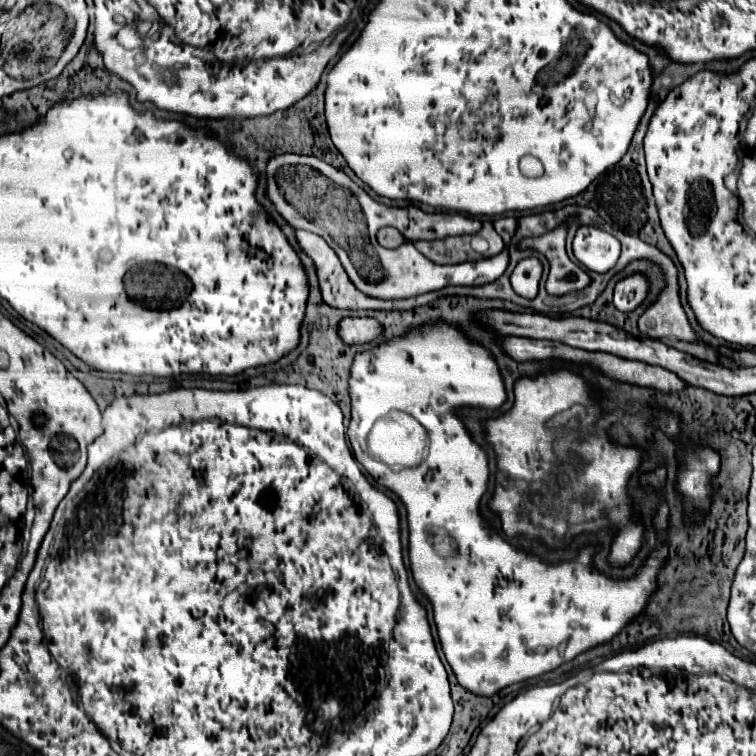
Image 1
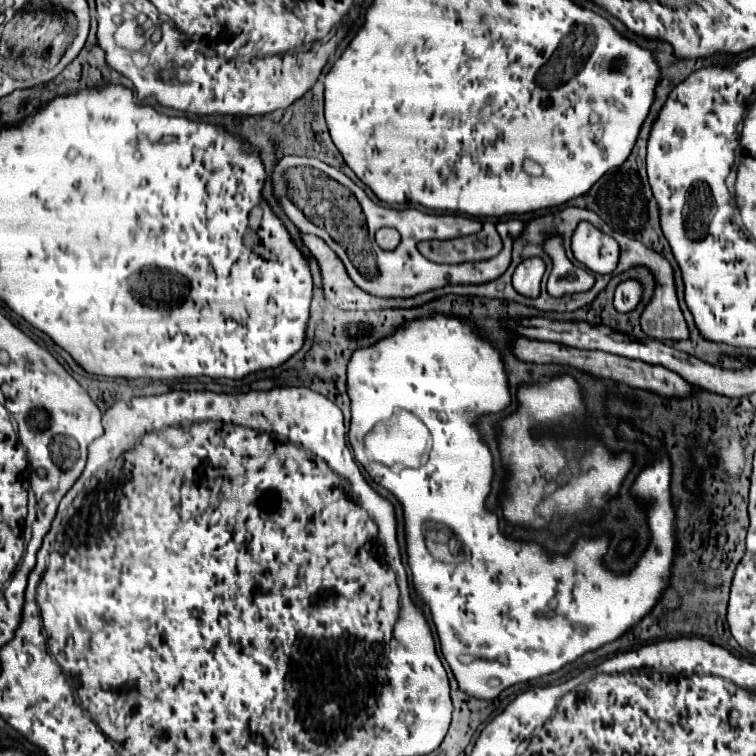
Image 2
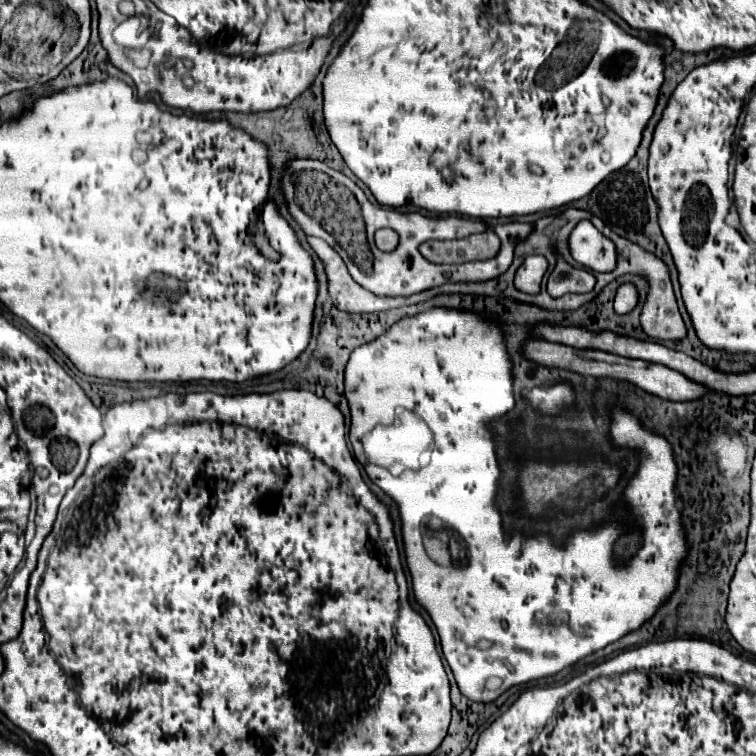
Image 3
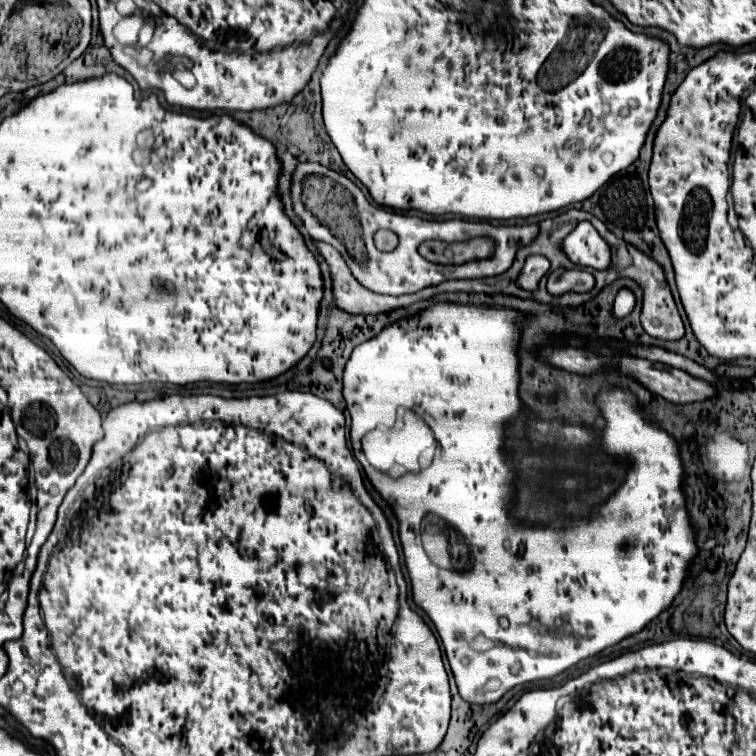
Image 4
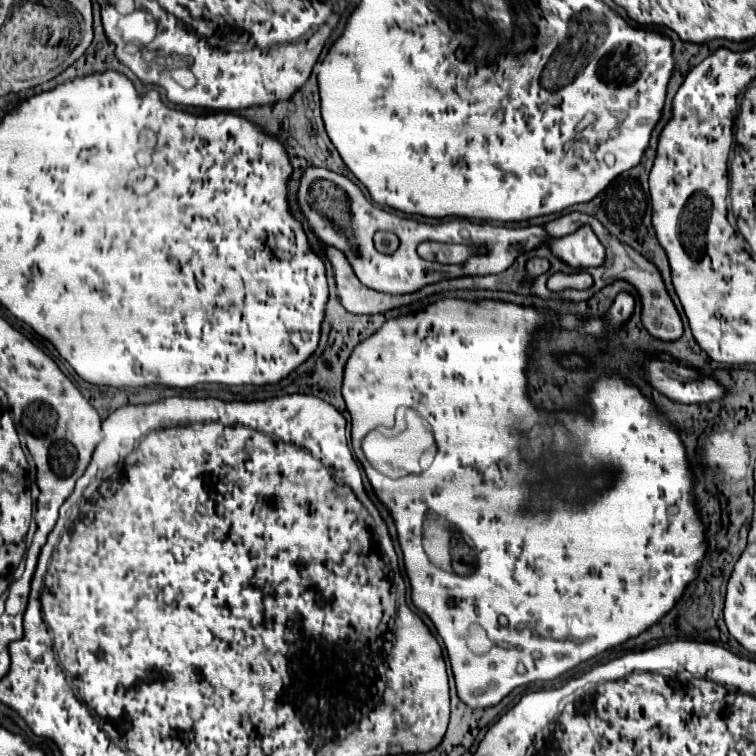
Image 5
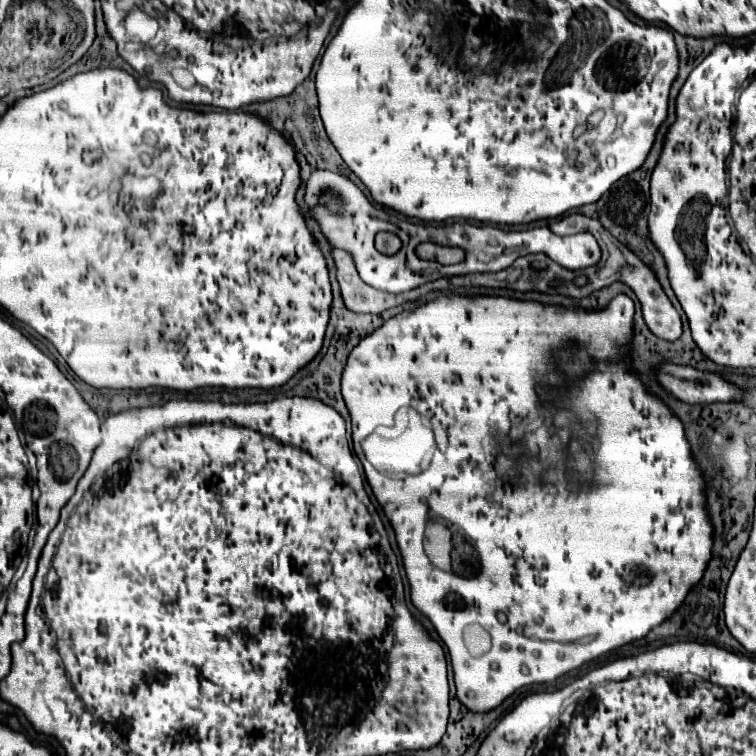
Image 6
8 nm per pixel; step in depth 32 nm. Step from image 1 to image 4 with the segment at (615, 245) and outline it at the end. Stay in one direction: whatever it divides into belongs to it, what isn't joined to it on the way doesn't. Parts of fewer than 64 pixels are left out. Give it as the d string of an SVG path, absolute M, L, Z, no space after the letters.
M580 222L564 240L568 258L584 268L590 268L590 222Z

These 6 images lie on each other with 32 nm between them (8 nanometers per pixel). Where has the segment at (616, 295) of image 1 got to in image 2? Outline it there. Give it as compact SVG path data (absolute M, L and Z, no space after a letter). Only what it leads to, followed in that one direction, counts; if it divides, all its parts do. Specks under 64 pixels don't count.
M624 280L617 286L613 305L618 312L632 312L642 298L642 284L638 280Z

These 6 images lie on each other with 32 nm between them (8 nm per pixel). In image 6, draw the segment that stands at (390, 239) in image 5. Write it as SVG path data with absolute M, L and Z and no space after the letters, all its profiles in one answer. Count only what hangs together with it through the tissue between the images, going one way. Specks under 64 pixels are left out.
M378 232L376 234L376 248L382 254L396 254L400 250L400 238L392 232Z

